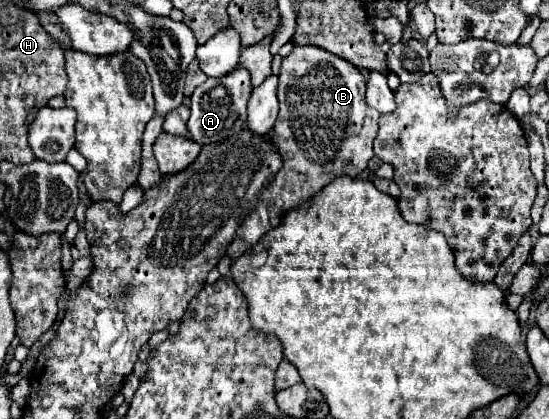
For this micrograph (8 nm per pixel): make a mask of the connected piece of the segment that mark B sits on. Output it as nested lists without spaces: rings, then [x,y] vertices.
[[[296,46],[292,54],[282,60],[278,78],[280,78],[278,82],[280,114],[274,128],[268,132],[268,136],[274,142],[274,148],[278,150],[278,154],[282,156],[284,166],[280,168],[278,176],[262,190],[258,204],[244,216],[234,240],[226,250],[232,260],[236,260],[236,256],[242,256],[242,252],[250,252],[250,248],[254,248],[254,244],[258,244],[258,240],[270,228],[282,222],[284,212],[300,208],[324,186],[328,186],[336,176],[356,178],[368,166],[368,160],[374,156],[372,142],[378,132],[380,112],[374,112],[374,108],[366,104],[366,98],[364,98],[366,78],[354,64],[316,46]]]

